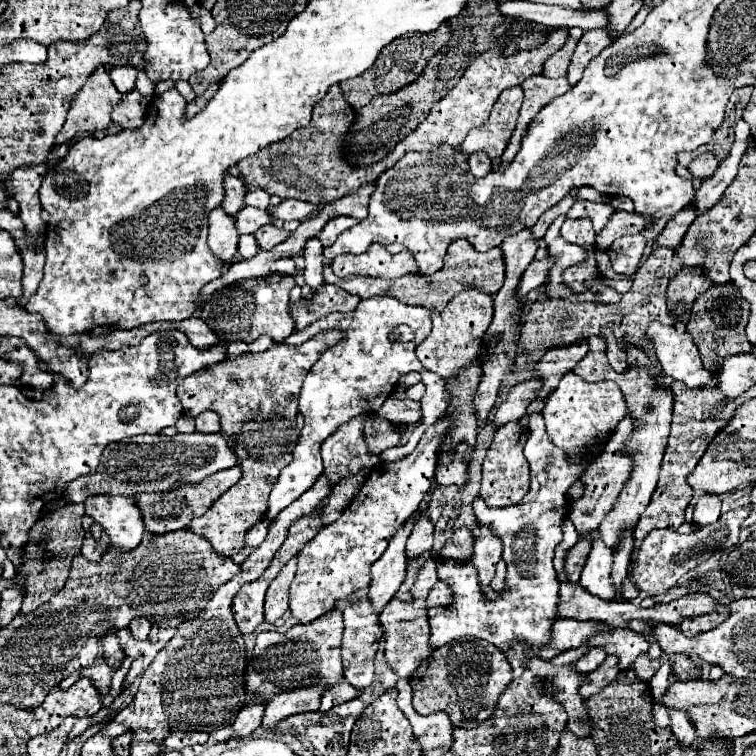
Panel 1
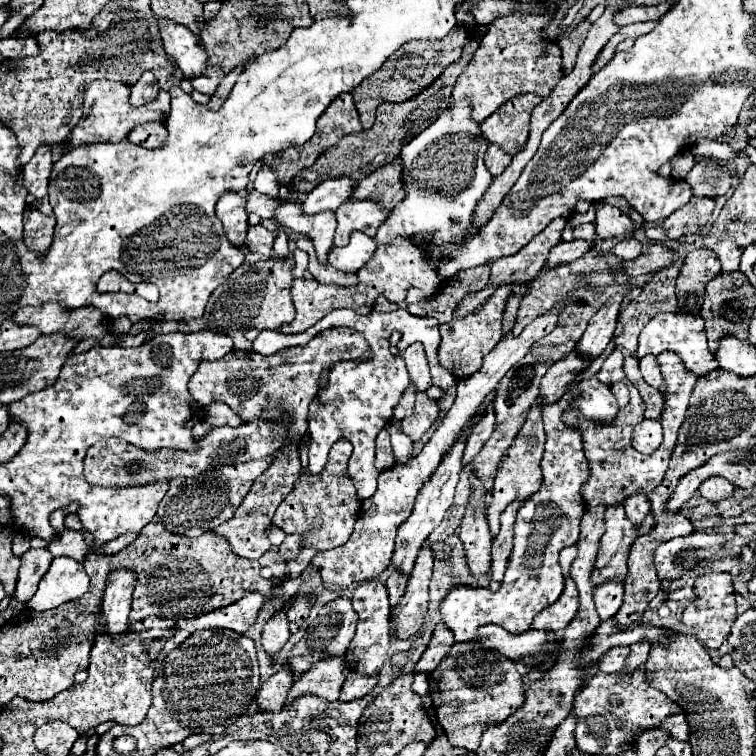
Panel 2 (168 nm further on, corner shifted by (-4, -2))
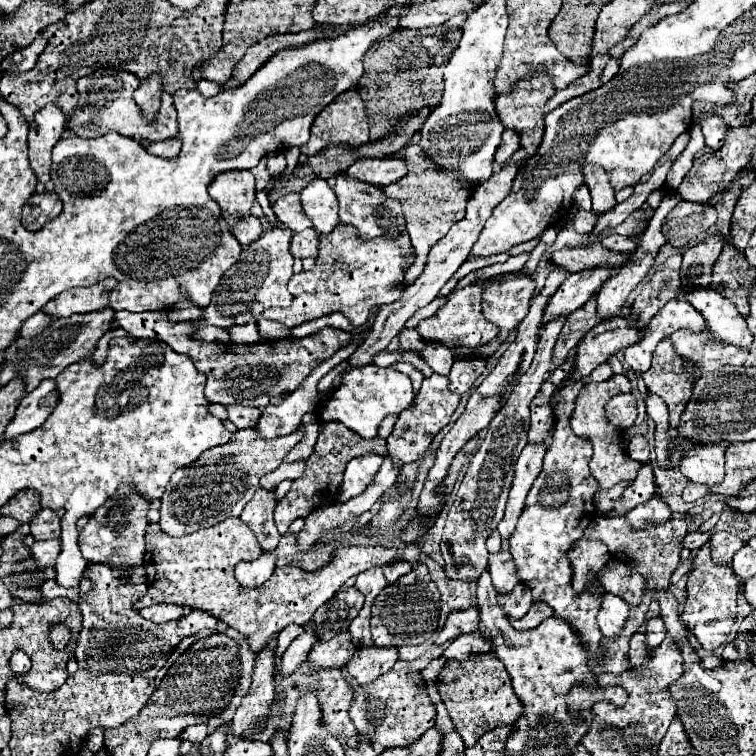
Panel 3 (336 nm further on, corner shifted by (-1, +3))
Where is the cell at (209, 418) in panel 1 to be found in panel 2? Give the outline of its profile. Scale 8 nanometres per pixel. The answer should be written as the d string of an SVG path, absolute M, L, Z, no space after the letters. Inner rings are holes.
M211 403L205 407L205 419L219 427L219 425L229 425L229 427L239 427L243 425L243 419L239 419L237 413L231 411L231 407L227 407L225 403Z

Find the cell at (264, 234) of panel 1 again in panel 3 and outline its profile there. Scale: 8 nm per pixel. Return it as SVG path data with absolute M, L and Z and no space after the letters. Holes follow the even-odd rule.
M244 216L244 218L240 218L240 220L234 224L232 234L236 236L236 240L238 240L242 246L248 246L248 244L252 244L254 240L258 240L258 238L264 234L264 230L262 230L262 224L260 224L258 218L254 218L254 216Z

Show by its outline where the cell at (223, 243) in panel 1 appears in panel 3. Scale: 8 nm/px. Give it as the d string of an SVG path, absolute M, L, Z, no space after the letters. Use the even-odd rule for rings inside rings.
M244 170L224 172L216 176L212 186L208 188L208 194L218 202L222 212L226 212L228 216L242 218L250 214L250 208L256 200L254 176Z

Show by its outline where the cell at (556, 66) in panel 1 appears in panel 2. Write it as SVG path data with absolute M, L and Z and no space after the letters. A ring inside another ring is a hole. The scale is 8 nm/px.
M583 19L579 25L573 27L571 33L563 33L557 37L557 45L563 53L563 71L571 73L571 67L575 67L575 59L579 53L579 47L583 45L583 39L587 37L587 31L591 27L589 19Z

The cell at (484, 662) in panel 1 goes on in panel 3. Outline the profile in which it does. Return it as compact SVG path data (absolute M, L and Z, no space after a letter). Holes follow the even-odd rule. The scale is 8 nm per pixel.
M494 652L472 654L462 662L450 660L440 670L436 680L438 692L446 704L446 710L462 736L466 746L474 746L476 740L500 724L514 724L522 716L522 702L514 694L510 676L502 664L502 660Z

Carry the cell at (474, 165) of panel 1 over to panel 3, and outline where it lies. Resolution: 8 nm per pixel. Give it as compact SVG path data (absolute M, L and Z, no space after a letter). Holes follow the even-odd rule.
M506 130L502 134L502 142L494 154L494 164L504 164L508 158L512 158L512 154L520 148L520 138L516 138L514 130Z

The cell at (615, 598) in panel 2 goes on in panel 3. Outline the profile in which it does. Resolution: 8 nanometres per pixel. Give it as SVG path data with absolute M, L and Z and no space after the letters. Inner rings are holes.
M602 594L602 606L598 610L598 626L604 636L618 636L622 632L622 626L628 618L628 604L616 596L616 594Z

